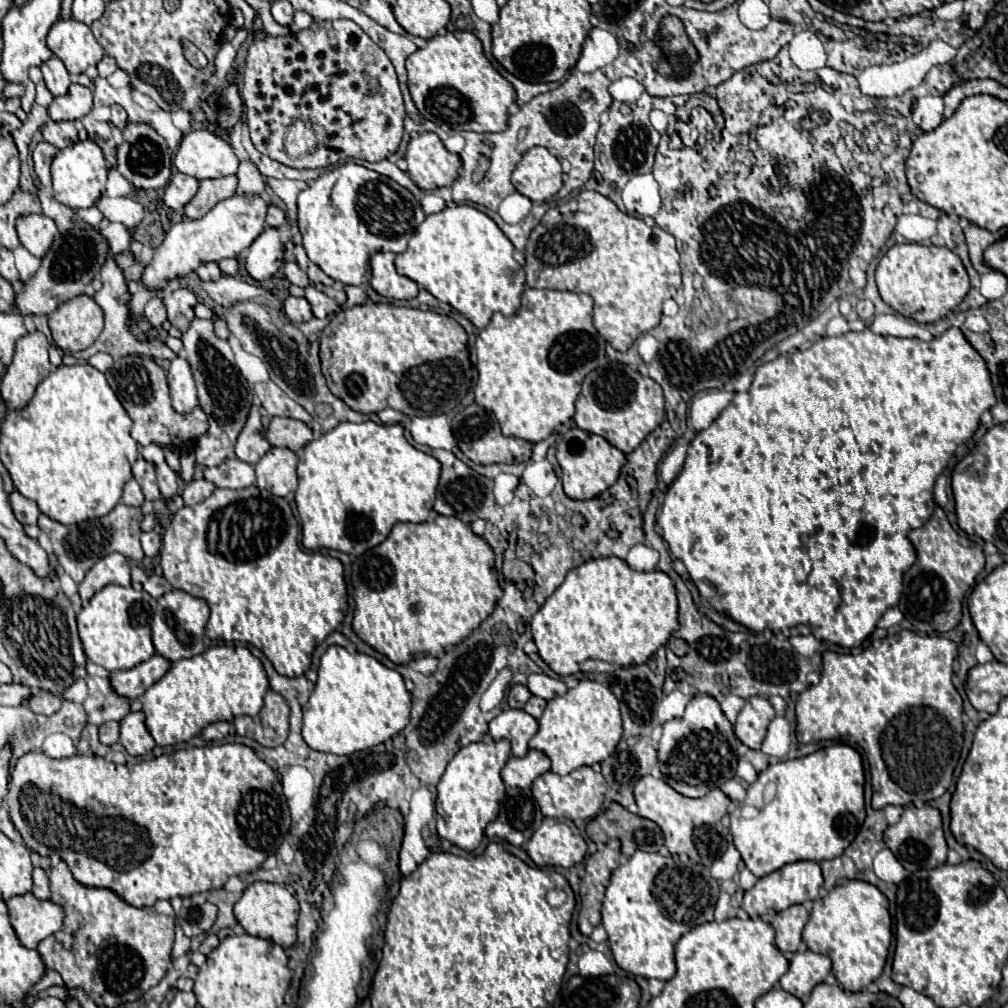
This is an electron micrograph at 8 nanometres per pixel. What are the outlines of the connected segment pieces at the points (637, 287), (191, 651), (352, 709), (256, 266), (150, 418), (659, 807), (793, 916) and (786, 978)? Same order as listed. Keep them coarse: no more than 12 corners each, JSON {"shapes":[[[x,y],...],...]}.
{"shapes":[[[597,191],[551,207],[527,287],[591,295],[617,351],[681,287],[675,239]],[[179,589],[153,613],[155,653],[169,663],[205,651],[209,613]],[[333,645],[303,739],[351,755],[409,723],[397,671]],[[267,227],[249,247],[251,279],[269,279],[283,263],[279,229]],[[121,357],[105,373],[133,419],[131,437],[175,445],[207,431],[197,407],[173,411],[165,371]],[[651,775],[633,789],[671,855],[709,867],[725,849],[729,797],[683,797]],[[793,905],[773,919],[781,953],[797,951],[809,913]],[[793,953],[781,989],[805,999],[831,971],[831,959]]]}

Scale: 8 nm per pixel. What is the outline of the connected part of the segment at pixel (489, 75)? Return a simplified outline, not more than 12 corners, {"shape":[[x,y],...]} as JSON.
{"shape":[[471,31],[407,57],[419,113],[503,131],[515,89]]}

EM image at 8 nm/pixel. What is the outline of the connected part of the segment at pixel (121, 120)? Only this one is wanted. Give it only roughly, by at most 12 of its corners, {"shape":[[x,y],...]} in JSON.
{"shape":[[119,105],[111,107],[111,123],[119,129],[127,123],[127,113]]}

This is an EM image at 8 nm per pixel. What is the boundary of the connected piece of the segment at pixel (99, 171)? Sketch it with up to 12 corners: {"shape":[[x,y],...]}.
{"shape":[[85,139],[51,163],[53,197],[87,209],[105,191],[101,147]]}

